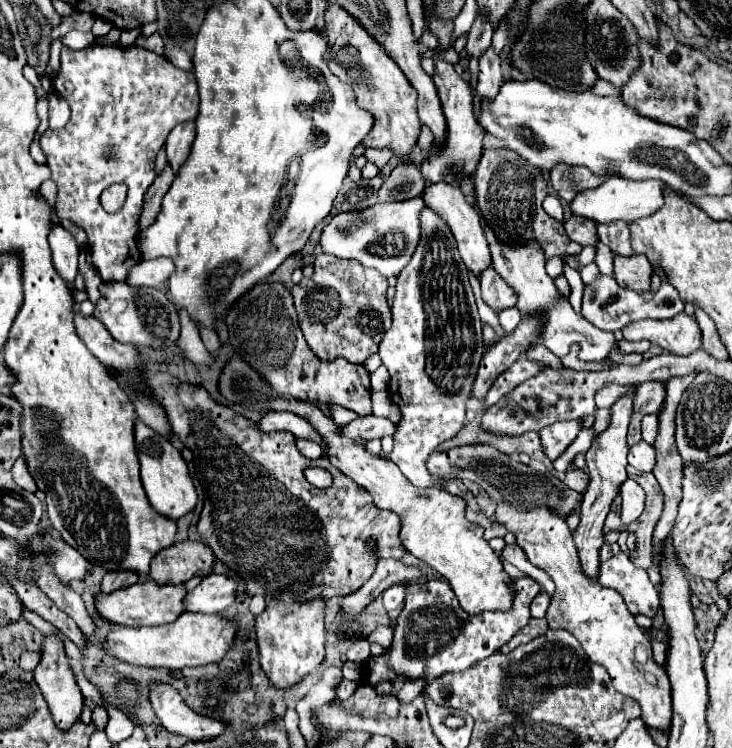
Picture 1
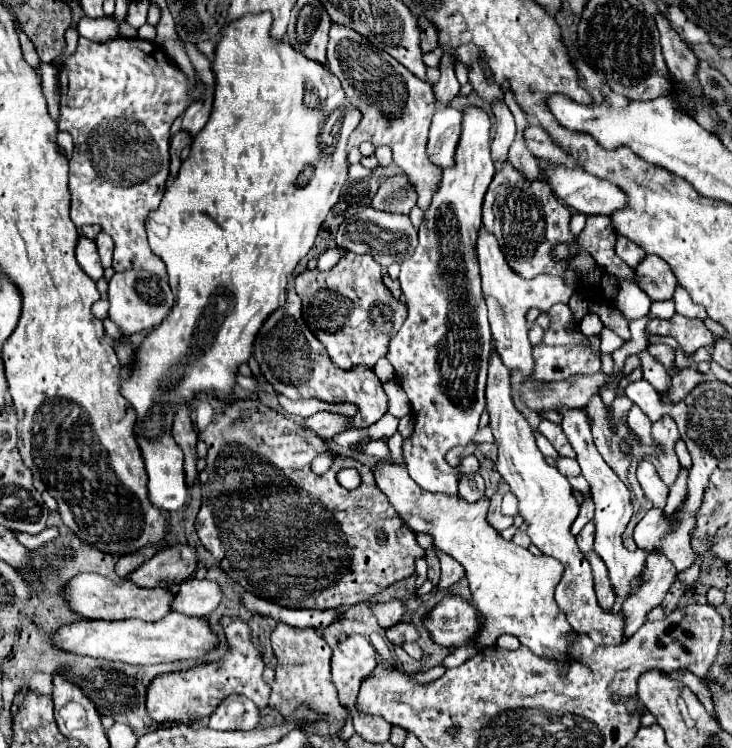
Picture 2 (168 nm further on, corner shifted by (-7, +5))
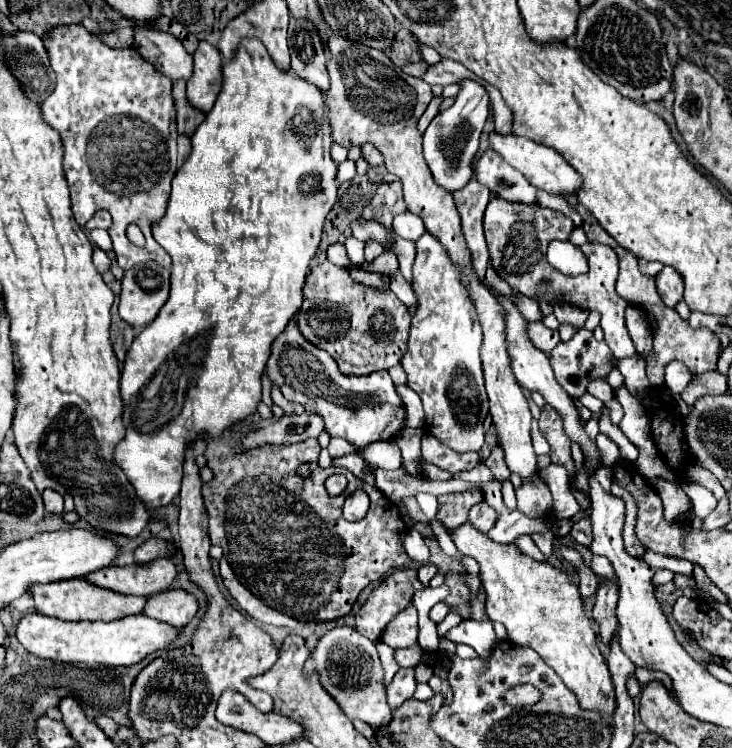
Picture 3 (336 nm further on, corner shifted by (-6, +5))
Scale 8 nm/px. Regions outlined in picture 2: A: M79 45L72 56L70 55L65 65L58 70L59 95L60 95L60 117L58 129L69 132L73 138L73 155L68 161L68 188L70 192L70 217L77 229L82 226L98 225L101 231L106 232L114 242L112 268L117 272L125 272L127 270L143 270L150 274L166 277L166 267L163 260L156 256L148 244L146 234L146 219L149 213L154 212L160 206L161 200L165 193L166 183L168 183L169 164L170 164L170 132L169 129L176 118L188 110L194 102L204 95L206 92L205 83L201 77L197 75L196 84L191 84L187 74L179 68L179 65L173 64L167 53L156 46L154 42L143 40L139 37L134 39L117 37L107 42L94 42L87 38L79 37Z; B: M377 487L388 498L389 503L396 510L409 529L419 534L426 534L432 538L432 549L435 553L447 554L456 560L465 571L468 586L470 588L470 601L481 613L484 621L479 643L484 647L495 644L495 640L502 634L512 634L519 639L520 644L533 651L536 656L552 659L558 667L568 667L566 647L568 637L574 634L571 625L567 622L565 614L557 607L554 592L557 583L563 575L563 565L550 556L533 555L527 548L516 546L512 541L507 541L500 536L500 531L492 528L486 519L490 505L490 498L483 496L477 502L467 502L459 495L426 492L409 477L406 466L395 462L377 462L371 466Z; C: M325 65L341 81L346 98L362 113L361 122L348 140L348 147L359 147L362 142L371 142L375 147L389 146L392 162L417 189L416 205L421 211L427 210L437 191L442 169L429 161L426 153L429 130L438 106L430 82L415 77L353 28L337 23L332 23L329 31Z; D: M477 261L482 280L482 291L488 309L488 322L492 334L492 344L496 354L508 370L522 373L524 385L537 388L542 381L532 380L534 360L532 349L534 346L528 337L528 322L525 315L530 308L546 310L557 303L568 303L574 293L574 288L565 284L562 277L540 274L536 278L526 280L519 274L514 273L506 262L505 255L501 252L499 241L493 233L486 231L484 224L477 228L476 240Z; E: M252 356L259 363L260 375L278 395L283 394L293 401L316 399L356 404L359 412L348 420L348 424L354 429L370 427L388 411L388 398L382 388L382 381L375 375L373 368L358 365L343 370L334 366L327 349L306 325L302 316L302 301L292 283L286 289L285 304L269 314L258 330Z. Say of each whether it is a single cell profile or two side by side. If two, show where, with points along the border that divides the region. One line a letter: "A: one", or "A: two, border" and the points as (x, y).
A: one
B: one
C: one
D: one
E: one

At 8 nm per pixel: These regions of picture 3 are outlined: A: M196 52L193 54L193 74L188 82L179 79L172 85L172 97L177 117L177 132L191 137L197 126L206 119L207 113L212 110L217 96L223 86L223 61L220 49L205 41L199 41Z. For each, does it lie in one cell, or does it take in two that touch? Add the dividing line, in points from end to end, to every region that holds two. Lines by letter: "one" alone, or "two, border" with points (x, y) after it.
A: two, border (187, 82), (187, 100), (196, 108), (207, 112)

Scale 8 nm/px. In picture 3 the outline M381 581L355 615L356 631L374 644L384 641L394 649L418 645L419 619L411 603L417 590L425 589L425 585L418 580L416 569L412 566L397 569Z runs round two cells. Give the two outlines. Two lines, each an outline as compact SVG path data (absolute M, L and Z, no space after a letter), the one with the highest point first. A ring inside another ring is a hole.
M412 566L392 571L387 577L383 577L381 581L370 592L368 599L366 599L366 602L362 604L362 607L355 615L356 631L368 638L369 641L374 642L374 644L381 642L384 629L388 627L388 624L393 619L396 619L400 612L412 603L413 596L417 590L425 589L425 585L418 580L416 569Z
M410 603L384 629L381 641L394 649L404 649L418 645L418 636L419 619L415 606Z

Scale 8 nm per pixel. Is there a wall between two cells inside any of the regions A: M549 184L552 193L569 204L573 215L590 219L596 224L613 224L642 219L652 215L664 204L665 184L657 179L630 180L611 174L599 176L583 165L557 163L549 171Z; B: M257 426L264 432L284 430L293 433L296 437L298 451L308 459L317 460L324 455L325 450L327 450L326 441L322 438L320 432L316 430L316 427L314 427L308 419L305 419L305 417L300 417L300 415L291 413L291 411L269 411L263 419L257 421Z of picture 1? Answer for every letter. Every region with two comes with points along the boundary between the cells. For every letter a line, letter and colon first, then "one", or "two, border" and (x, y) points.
A: two, border (604, 177), (600, 184), (581, 190), (569, 204)
B: two, border (296, 437), (314, 440), (324, 450)

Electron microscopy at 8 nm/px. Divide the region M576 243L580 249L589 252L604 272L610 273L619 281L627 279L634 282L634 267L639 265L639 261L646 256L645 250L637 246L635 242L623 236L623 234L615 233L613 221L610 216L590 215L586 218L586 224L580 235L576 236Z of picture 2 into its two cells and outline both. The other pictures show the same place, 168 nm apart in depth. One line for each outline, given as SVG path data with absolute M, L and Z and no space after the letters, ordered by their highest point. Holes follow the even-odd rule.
M587 216L583 231L581 231L580 235L576 236L576 243L580 249L591 254L597 265L599 265L604 272L610 273L619 281L627 279L630 282L634 282L634 268L627 266L627 264L616 255L616 233L614 231L613 221L610 221L610 216Z
M616 233L615 252L617 257L631 268L638 266L639 261L646 256L645 250L619 233Z

